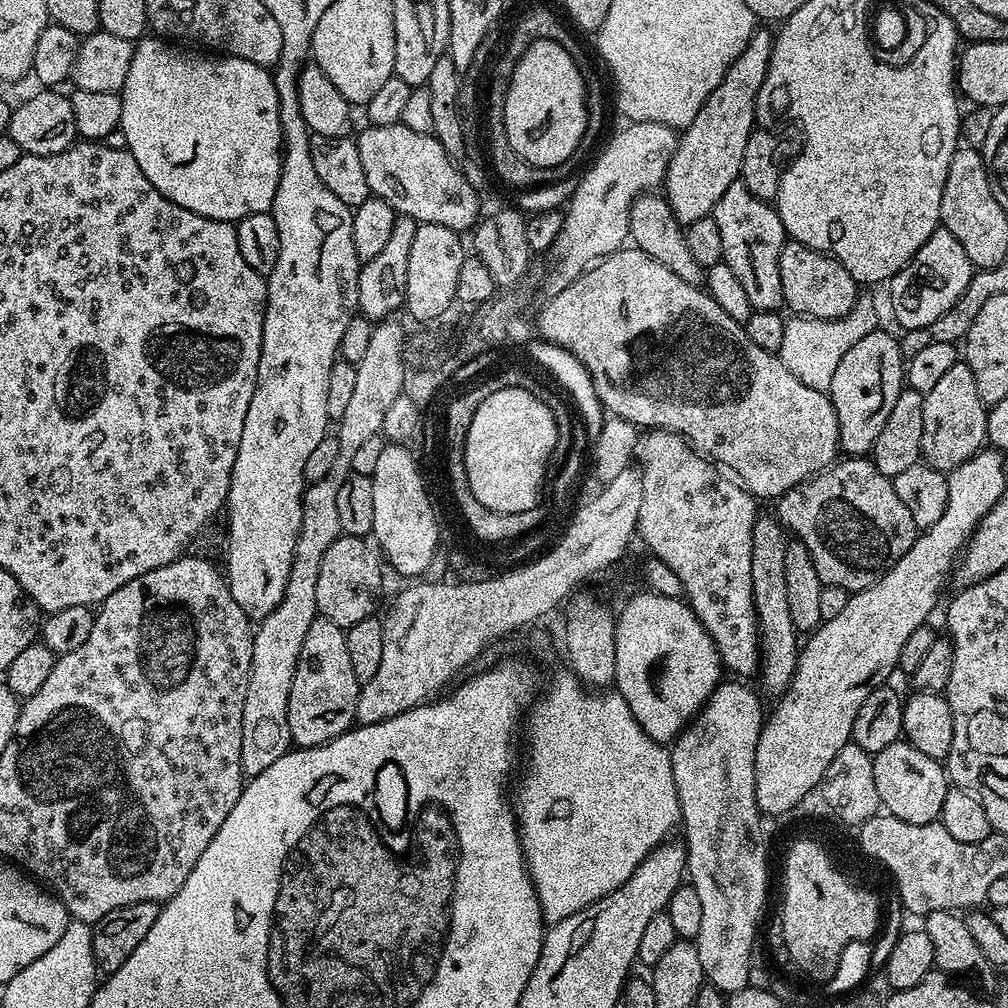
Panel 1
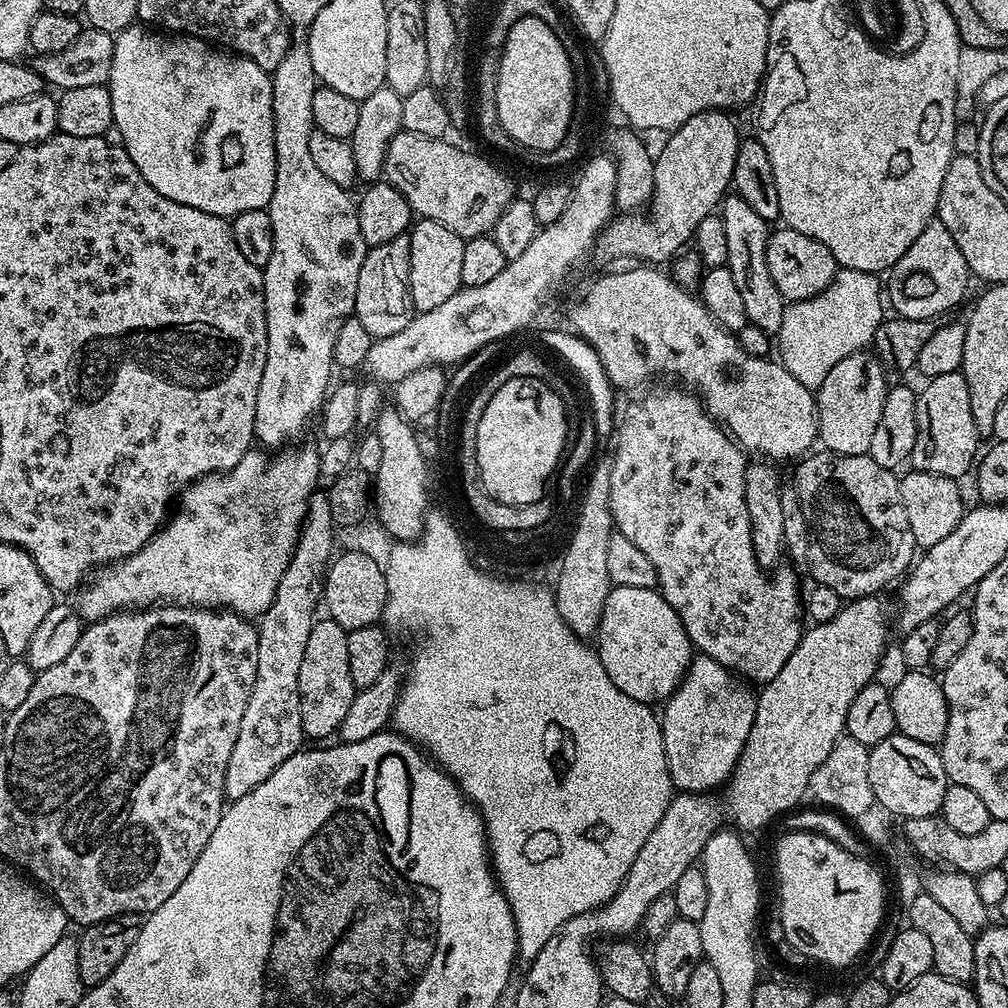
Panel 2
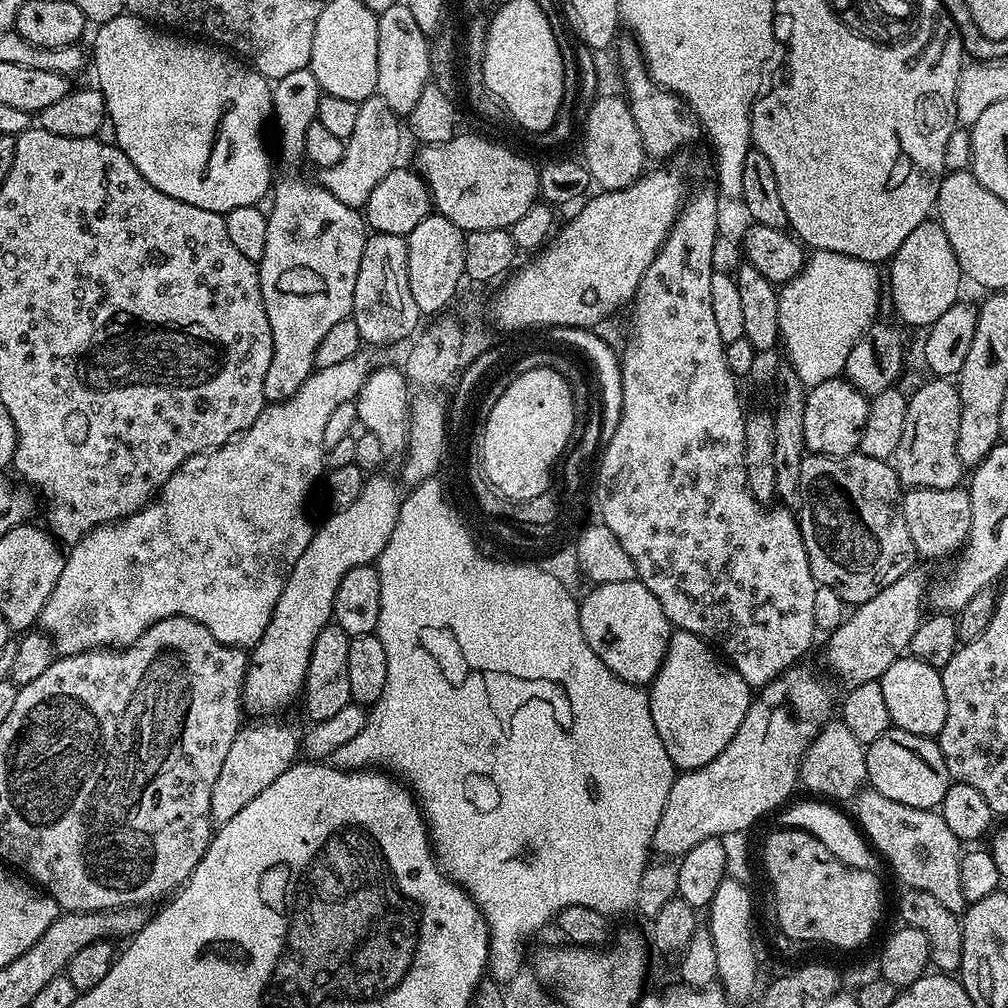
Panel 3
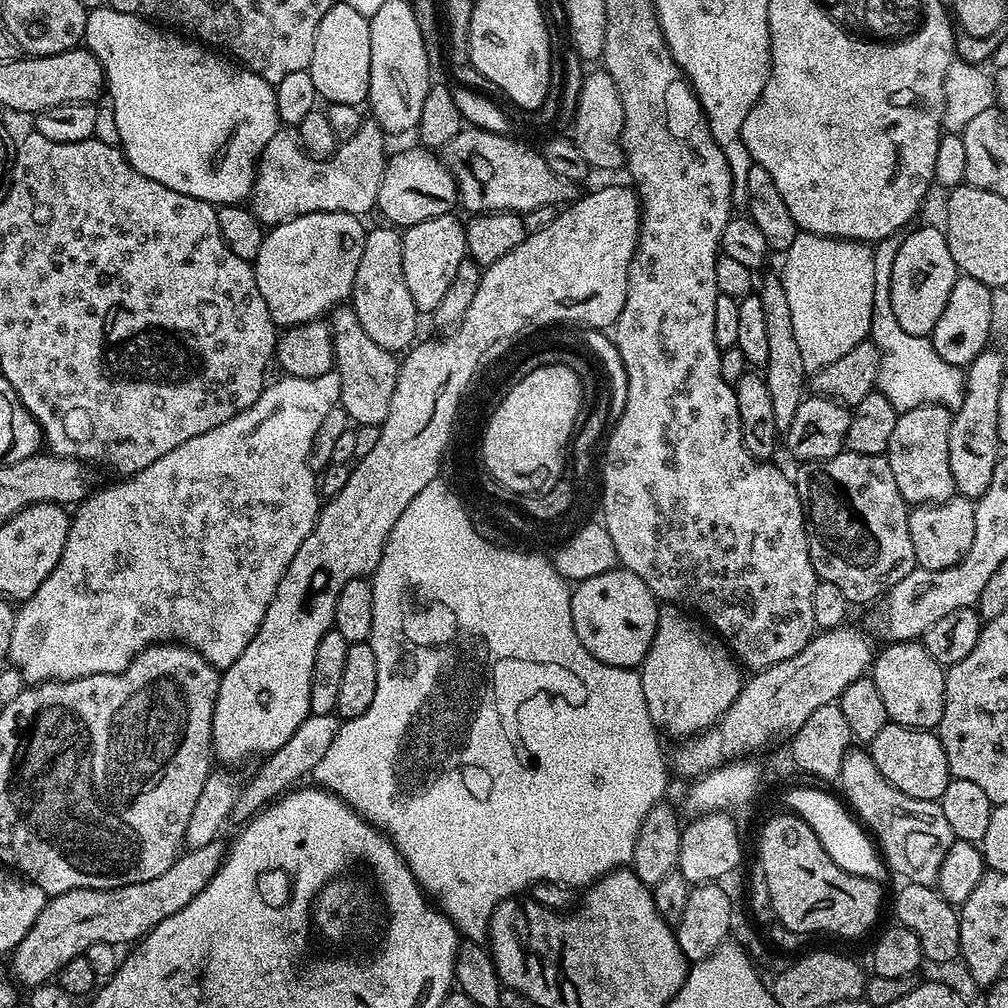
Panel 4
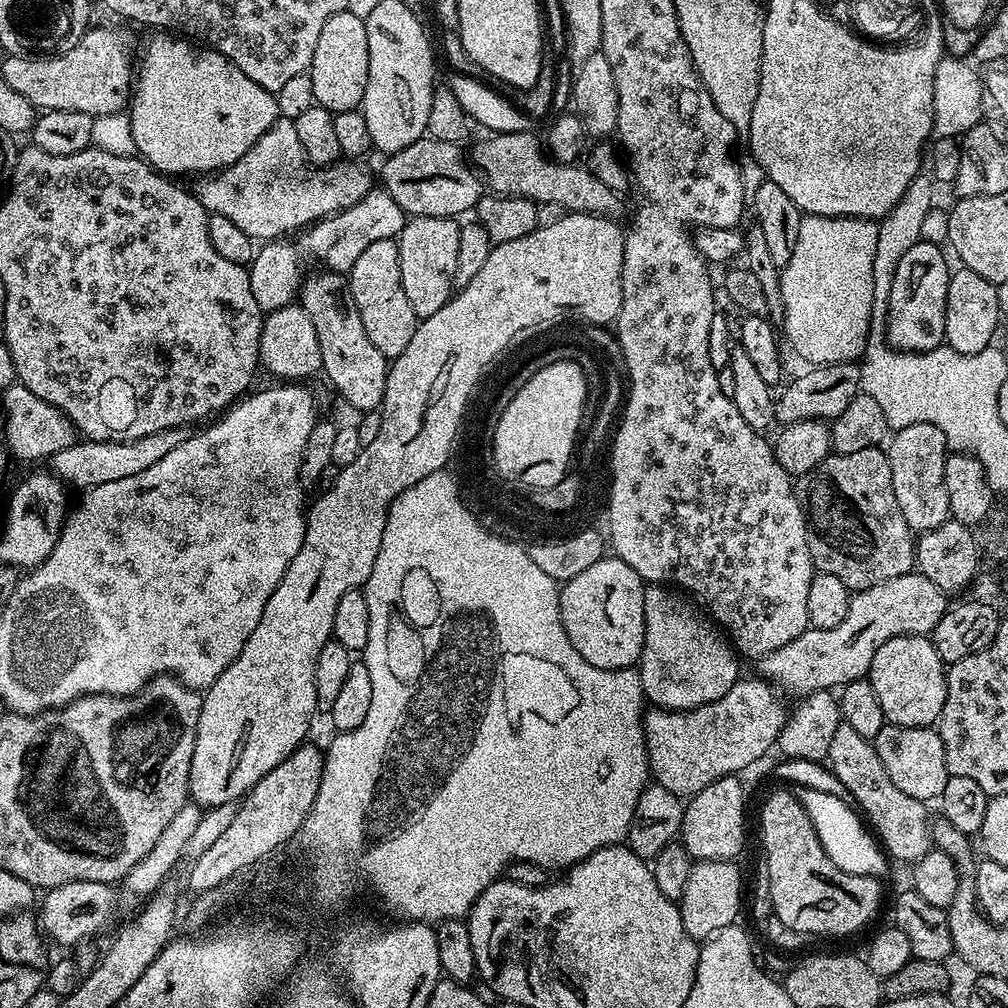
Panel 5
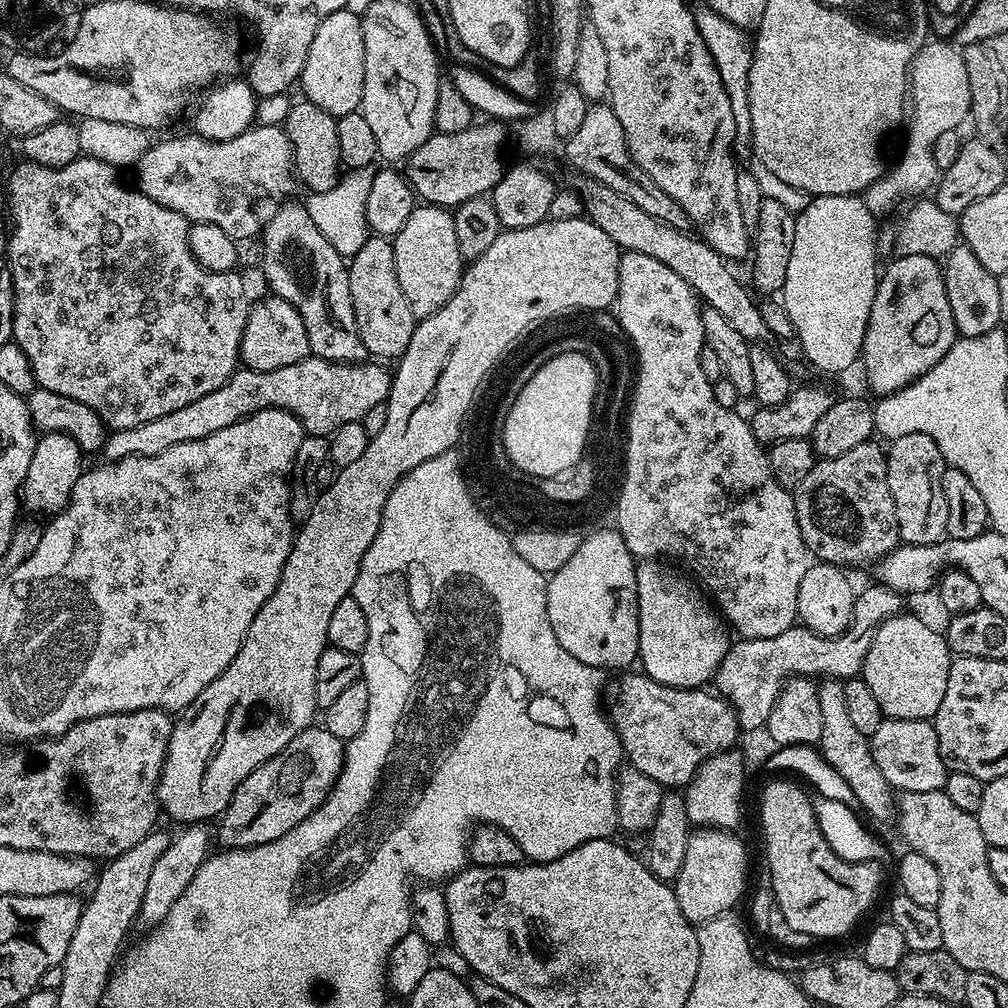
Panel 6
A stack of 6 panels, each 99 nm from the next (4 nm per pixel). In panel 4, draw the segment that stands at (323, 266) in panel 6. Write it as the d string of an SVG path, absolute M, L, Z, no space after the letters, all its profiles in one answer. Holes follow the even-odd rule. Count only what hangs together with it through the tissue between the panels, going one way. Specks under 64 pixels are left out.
M337 306L330 313L330 327L334 342L334 371L340 375L339 407L346 410L353 425L383 424L390 414L390 398L394 398L394 386L398 382L398 360L378 342L373 342L370 334L362 330L356 311L351 306Z

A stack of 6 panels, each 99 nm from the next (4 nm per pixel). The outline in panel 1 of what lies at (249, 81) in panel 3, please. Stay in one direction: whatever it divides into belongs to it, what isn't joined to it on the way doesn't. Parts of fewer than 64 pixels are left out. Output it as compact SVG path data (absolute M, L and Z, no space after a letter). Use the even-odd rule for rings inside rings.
M148 39L135 41L130 71L118 93L122 102L119 128L126 134L126 148L142 174L163 196L211 220L239 222L243 216L269 211L278 190L284 147L273 73L237 56L195 56L171 48L167 39Z

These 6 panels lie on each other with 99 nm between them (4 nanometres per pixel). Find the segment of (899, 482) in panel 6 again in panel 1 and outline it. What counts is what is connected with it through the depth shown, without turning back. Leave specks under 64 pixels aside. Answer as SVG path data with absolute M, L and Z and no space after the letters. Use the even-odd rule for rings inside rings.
M958 362L930 391L924 393L922 406L922 450L923 463L929 464L945 474L954 471L976 452L985 447L988 439L988 408L978 398L978 385L970 366Z

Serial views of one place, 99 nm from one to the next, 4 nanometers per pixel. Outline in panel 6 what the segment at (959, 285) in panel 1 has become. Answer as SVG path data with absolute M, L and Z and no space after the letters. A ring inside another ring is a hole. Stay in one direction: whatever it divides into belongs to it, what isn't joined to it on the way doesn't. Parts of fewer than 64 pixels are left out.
M913 254L910 257L896 256L888 269L879 273L874 294L874 306L870 306L870 318L864 335L862 365L864 376L877 397L888 396L913 384L918 377L926 374L950 350L958 338L954 314L950 310L950 298L946 298L944 273L935 259Z

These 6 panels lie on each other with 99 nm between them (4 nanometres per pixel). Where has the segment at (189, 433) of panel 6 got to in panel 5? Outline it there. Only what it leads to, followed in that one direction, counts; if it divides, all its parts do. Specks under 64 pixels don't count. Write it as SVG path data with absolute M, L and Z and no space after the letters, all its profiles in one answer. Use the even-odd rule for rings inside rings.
M171 428L162 430L158 434L146 434L144 438L137 440L89 440L84 438L74 446L66 450L58 450L58 454L51 456L50 468L64 481L65 485L72 487L73 484L74 487L80 488L79 490L87 490L94 486L102 486L102 482L118 482L118 478L130 478L130 474L142 474L142 470L154 466L158 458L166 458L166 454L170 454L170 450L174 450L174 446L178 446L185 438L184 428Z

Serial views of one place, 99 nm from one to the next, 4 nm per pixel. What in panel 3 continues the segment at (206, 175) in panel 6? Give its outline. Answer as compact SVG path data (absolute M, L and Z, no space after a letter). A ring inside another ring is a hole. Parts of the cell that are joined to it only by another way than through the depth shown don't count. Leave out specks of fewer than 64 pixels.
M375 95L361 100L359 106L358 122L354 125L354 134L350 134L346 141L342 162L323 169L318 176L318 183L330 190L330 194L334 194L338 202L346 202L346 206L357 210L363 209L367 204L374 186L378 186L378 182L382 182L382 178L386 178L386 174L390 174L397 167L399 160L396 159L400 156L400 128L402 132L401 117L394 110L390 110L390 106L386 106L381 96Z

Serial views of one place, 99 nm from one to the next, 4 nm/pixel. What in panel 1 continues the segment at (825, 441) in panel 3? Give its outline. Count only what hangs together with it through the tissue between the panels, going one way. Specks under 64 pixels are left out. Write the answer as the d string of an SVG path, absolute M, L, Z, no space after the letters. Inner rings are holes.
M877 330L866 334L866 338L858 338L846 350L838 370L834 370L827 394L838 418L840 447L849 457L864 458L871 453L878 434L882 434L882 426L886 426L886 418L890 418L890 410L894 410L894 402L898 402L898 394L905 387L906 357L900 352L900 341L895 335Z

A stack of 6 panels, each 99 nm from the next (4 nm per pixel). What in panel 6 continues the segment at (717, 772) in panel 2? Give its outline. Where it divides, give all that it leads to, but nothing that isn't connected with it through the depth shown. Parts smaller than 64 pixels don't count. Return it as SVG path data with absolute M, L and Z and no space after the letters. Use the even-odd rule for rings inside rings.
M644 558L637 563L636 589L640 611L638 664L644 675L654 678L654 682L675 688L698 688L715 677L722 658L726 658L730 647L729 629L717 609L706 599L705 593L687 575L684 577L682 573L675 572L671 566L671 563L656 558Z

